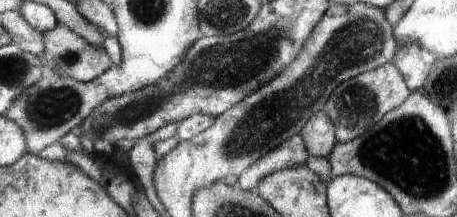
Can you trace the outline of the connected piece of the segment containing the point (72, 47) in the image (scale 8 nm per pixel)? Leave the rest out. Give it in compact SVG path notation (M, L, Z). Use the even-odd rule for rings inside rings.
M58 23L58 26L50 32L44 33L44 54L40 58L42 66L48 66L50 73L64 75L74 78L80 82L90 82L104 75L106 70L113 66L113 58L104 48L94 48L88 40L78 36L73 29L66 28L65 25Z

